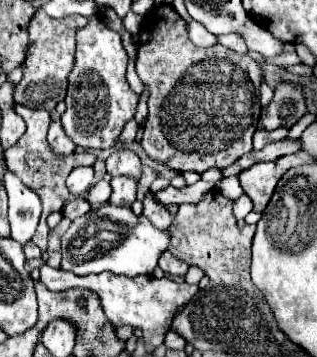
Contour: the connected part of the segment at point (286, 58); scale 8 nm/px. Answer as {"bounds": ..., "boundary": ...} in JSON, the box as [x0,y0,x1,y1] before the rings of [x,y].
{"bounds":[264,52,300,68],"boundary":[[[296,52],[284,53],[274,58],[265,58],[264,60],[269,64],[279,65],[280,67],[287,68],[289,66],[300,64],[300,59]]]}

